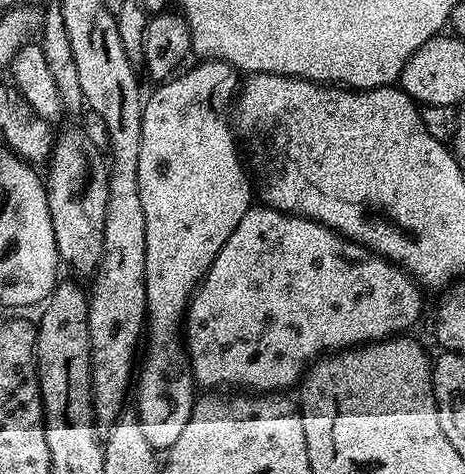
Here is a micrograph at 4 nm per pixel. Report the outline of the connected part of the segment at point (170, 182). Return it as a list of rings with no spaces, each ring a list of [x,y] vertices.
[[[208,59],[202,60],[201,65],[197,65],[194,69],[186,68],[184,71],[178,72],[176,76],[172,79],[166,80],[164,83],[158,84],[156,86],[157,89],[153,94],[146,96],[143,101],[143,108],[141,111],[141,122],[143,123],[143,135],[141,136],[141,146],[139,147],[139,199],[143,199],[143,219],[145,220],[145,311],[147,314],[147,345],[149,341],[149,354],[145,357],[145,366],[140,366],[139,369],[139,381],[141,377],[141,386],[136,386],[135,389],[135,397],[137,393],[137,410],[135,410],[136,416],[139,418],[141,426],[143,427],[143,435],[147,435],[147,443],[151,443],[151,447],[158,451],[167,451],[171,446],[175,443],[175,439],[179,439],[179,434],[183,432],[183,427],[187,427],[187,419],[191,419],[191,411],[193,410],[193,403],[195,400],[195,392],[193,393],[193,389],[195,390],[195,382],[193,380],[193,373],[189,369],[189,359],[185,351],[185,346],[183,344],[183,322],[185,319],[185,310],[189,308],[189,301],[193,298],[193,293],[197,289],[198,285],[200,285],[201,280],[205,278],[205,273],[211,267],[211,263],[215,263],[215,255],[219,255],[219,251],[223,251],[223,243],[227,243],[227,239],[231,239],[231,231],[235,231],[235,227],[239,227],[239,219],[243,219],[243,215],[247,215],[247,211],[254,204],[255,201],[255,189],[251,184],[250,177],[250,185],[249,185],[249,177],[245,174],[245,169],[241,166],[241,157],[237,154],[237,145],[239,149],[239,141],[235,136],[235,130],[231,124],[230,118],[228,116],[225,117],[220,113],[219,110],[216,109],[213,105],[225,105],[228,106],[230,102],[236,98],[239,92],[239,73],[238,70],[234,69],[232,65],[227,64],[225,61],[210,61]]]

